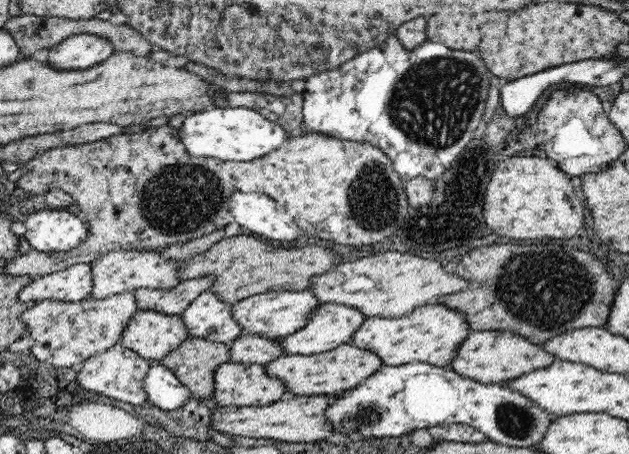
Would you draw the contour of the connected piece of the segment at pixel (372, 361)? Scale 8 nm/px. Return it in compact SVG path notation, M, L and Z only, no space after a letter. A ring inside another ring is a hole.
M349 344L333 347L323 353L313 355L283 355L263 363L267 375L281 380L285 384L285 394L288 397L329 396L353 389L369 375L378 371L384 365L383 360L375 353L359 349Z

